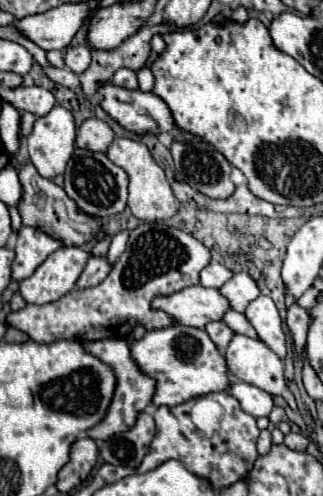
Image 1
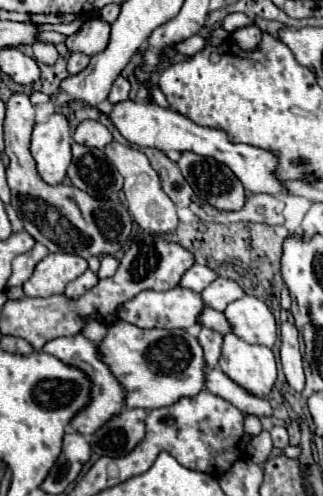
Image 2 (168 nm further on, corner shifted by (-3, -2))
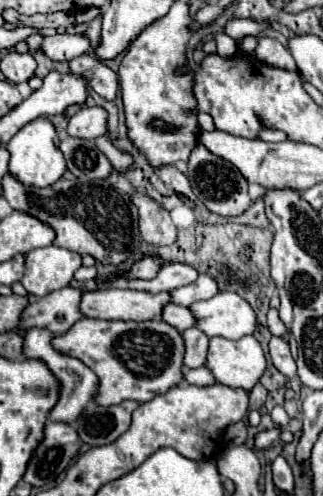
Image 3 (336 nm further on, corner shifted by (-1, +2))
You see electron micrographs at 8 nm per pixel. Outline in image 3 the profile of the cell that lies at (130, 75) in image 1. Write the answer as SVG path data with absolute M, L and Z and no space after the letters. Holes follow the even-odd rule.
M88 54L80 55L70 61L70 71L74 75L84 77L88 81L88 85L104 99L108 99L108 101L116 99L118 75L110 67L106 67L102 61L94 59Z

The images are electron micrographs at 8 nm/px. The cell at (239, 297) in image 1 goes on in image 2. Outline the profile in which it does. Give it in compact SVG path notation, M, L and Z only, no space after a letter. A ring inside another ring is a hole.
M216 279L212 285L208 285L202 291L202 299L204 299L206 307L212 307L216 311L226 309L226 305L230 305L230 301L238 301L244 295L246 293L242 291L242 287L232 279Z

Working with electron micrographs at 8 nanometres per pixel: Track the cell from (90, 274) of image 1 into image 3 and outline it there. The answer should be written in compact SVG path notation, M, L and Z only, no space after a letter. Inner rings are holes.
M64 287L40 297L38 301L26 305L26 309L20 315L18 329L26 331L38 327L48 329L54 335L66 333L78 319L84 317L78 307L80 295L82 295L80 289Z

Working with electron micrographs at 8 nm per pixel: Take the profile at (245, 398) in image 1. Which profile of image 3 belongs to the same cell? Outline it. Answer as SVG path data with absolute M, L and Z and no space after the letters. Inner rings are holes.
M184 367L182 373L184 373L184 381L192 383L192 385L204 387L204 385L212 385L214 383L214 377L212 377L208 367L200 367L200 369L186 369Z

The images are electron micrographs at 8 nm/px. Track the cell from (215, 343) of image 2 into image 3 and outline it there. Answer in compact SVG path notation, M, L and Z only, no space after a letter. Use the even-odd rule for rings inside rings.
M192 327L192 329L186 329L182 333L184 337L184 367L202 367L206 363L206 353L208 353L208 337Z

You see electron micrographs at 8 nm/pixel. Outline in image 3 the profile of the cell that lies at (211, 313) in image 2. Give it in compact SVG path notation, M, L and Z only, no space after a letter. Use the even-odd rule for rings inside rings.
M174 303L164 305L162 321L176 327L178 331L184 331L184 329L188 329L188 327L192 327L196 323L196 319L194 319L194 315L190 313L188 307L180 307L180 305L174 305Z

